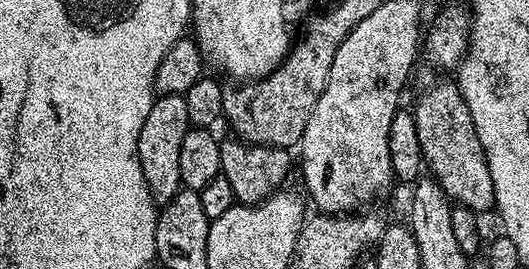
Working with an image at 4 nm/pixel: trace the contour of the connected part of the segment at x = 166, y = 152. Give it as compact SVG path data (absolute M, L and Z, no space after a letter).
M159 94L149 108L149 116L145 116L145 124L141 124L141 136L137 140L141 168L145 172L145 184L149 184L149 192L155 197L156 203L168 202L183 186L181 180L181 140L185 140L190 129L192 129L192 125L189 120L189 108L185 108L183 95Z

